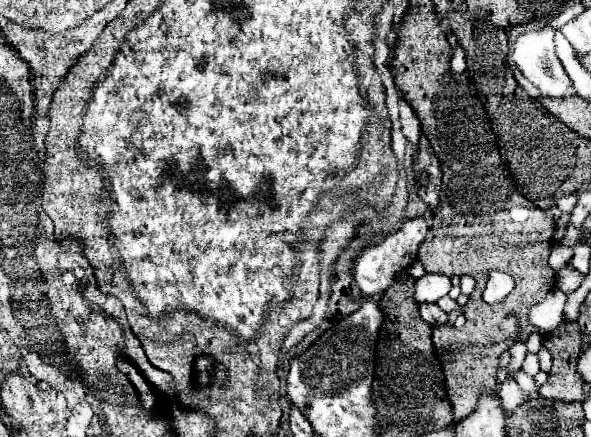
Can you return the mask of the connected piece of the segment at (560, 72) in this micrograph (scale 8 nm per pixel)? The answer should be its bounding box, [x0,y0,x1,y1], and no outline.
[510,31,572,97]

